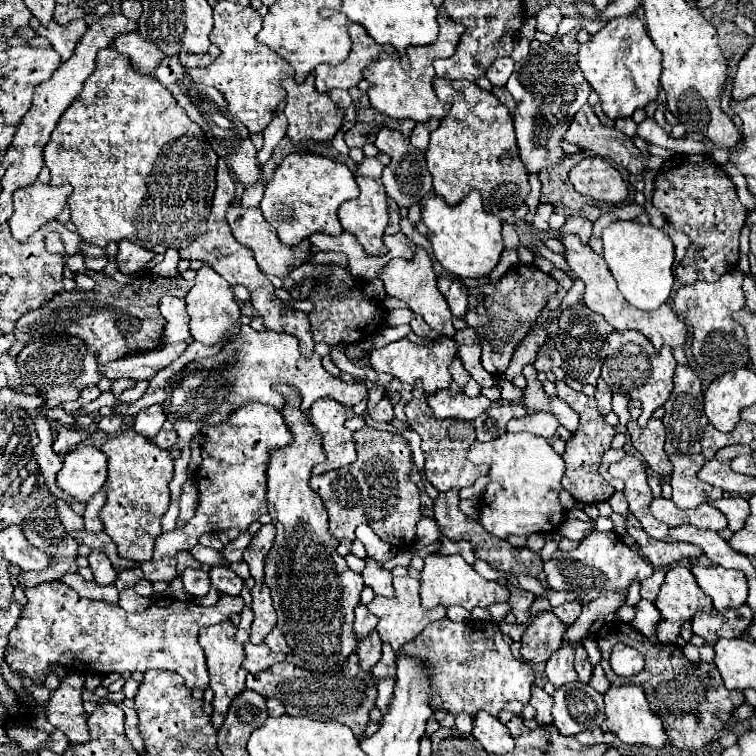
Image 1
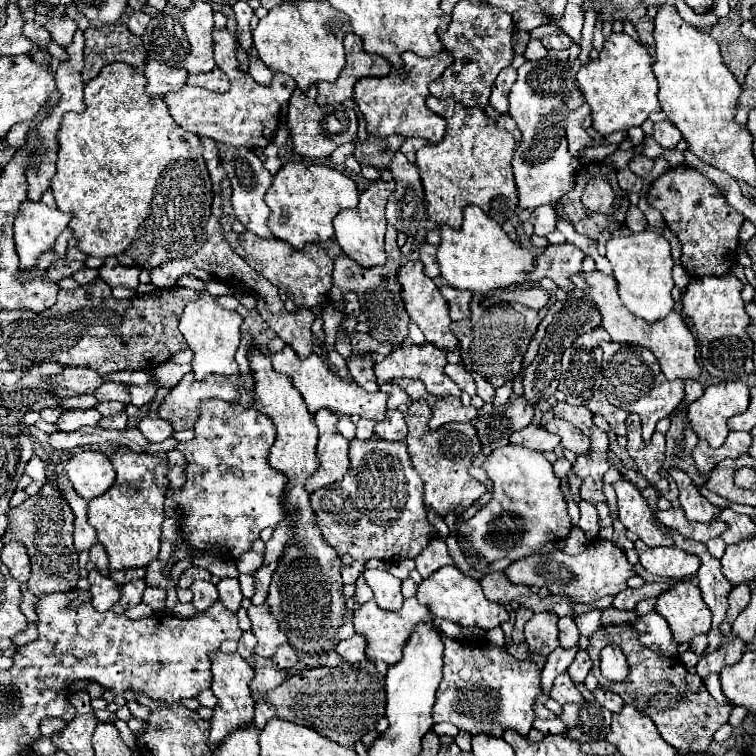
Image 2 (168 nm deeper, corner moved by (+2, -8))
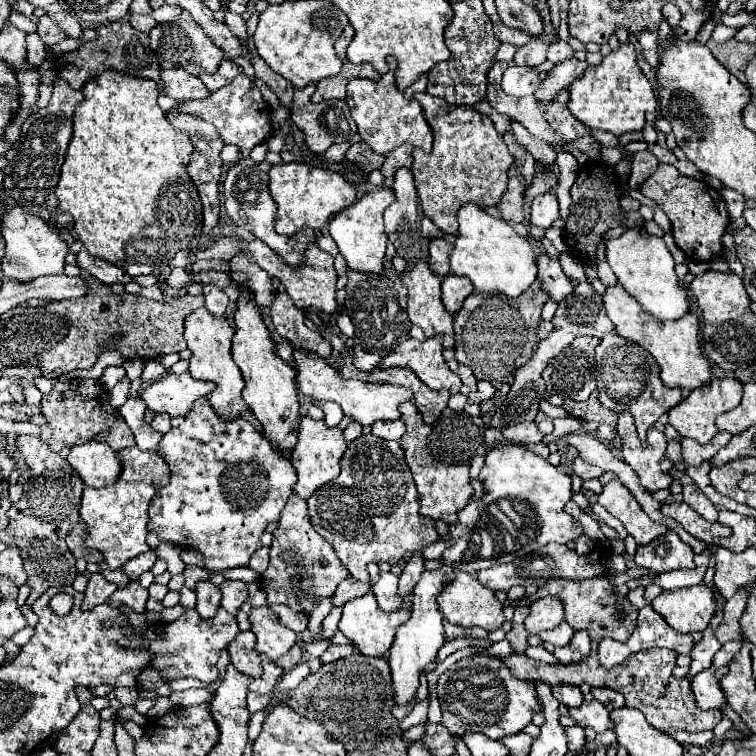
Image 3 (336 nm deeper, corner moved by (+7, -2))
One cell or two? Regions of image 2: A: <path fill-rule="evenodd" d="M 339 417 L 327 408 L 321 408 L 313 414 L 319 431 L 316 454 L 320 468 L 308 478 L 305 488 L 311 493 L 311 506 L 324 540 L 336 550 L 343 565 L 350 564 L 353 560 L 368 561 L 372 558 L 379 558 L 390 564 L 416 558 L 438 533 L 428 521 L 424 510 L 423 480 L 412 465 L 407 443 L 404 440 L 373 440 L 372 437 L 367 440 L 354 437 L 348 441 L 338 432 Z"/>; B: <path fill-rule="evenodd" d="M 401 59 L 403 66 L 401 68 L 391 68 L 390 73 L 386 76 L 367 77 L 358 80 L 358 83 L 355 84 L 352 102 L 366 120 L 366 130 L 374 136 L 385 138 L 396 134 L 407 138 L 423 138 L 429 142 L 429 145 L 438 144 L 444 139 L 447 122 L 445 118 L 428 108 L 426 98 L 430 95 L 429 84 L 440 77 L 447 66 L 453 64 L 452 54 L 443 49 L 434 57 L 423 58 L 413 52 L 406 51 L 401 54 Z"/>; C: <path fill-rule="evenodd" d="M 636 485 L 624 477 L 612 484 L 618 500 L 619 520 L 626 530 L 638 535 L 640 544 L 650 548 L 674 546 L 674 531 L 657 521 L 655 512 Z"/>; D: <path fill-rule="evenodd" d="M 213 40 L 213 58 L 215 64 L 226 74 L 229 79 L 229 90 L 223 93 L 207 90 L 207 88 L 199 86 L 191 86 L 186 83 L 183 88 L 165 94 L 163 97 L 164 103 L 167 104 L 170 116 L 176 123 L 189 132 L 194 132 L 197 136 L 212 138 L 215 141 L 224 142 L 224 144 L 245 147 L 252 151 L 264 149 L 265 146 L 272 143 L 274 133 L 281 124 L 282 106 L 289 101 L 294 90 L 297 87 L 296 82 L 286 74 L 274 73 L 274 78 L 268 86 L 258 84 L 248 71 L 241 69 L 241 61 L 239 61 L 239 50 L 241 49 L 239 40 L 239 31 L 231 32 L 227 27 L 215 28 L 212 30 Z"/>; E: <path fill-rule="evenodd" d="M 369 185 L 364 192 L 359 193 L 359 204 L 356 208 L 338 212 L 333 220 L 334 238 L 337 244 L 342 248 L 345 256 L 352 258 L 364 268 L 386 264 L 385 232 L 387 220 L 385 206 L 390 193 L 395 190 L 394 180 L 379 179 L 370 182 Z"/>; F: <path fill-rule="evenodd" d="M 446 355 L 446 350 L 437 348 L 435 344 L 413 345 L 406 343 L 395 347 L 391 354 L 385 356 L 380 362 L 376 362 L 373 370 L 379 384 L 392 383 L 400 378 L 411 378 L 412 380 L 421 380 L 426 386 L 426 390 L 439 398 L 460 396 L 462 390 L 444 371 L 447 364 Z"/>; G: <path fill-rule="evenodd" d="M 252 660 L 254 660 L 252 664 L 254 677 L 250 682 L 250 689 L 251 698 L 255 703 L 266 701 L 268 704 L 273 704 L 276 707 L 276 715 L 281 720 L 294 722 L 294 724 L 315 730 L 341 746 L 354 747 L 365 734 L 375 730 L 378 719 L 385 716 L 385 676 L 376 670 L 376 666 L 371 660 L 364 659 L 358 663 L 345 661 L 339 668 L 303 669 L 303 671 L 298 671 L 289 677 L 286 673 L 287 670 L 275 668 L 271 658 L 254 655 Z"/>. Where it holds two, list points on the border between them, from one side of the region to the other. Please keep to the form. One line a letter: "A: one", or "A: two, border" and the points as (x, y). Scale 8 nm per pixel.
A: two, border (349, 441), (348, 466), (342, 477), (316, 488), (311, 493)
B: one
C: one
D: one
E: one
F: one
G: two, border (287, 677), (270, 690), (251, 691)

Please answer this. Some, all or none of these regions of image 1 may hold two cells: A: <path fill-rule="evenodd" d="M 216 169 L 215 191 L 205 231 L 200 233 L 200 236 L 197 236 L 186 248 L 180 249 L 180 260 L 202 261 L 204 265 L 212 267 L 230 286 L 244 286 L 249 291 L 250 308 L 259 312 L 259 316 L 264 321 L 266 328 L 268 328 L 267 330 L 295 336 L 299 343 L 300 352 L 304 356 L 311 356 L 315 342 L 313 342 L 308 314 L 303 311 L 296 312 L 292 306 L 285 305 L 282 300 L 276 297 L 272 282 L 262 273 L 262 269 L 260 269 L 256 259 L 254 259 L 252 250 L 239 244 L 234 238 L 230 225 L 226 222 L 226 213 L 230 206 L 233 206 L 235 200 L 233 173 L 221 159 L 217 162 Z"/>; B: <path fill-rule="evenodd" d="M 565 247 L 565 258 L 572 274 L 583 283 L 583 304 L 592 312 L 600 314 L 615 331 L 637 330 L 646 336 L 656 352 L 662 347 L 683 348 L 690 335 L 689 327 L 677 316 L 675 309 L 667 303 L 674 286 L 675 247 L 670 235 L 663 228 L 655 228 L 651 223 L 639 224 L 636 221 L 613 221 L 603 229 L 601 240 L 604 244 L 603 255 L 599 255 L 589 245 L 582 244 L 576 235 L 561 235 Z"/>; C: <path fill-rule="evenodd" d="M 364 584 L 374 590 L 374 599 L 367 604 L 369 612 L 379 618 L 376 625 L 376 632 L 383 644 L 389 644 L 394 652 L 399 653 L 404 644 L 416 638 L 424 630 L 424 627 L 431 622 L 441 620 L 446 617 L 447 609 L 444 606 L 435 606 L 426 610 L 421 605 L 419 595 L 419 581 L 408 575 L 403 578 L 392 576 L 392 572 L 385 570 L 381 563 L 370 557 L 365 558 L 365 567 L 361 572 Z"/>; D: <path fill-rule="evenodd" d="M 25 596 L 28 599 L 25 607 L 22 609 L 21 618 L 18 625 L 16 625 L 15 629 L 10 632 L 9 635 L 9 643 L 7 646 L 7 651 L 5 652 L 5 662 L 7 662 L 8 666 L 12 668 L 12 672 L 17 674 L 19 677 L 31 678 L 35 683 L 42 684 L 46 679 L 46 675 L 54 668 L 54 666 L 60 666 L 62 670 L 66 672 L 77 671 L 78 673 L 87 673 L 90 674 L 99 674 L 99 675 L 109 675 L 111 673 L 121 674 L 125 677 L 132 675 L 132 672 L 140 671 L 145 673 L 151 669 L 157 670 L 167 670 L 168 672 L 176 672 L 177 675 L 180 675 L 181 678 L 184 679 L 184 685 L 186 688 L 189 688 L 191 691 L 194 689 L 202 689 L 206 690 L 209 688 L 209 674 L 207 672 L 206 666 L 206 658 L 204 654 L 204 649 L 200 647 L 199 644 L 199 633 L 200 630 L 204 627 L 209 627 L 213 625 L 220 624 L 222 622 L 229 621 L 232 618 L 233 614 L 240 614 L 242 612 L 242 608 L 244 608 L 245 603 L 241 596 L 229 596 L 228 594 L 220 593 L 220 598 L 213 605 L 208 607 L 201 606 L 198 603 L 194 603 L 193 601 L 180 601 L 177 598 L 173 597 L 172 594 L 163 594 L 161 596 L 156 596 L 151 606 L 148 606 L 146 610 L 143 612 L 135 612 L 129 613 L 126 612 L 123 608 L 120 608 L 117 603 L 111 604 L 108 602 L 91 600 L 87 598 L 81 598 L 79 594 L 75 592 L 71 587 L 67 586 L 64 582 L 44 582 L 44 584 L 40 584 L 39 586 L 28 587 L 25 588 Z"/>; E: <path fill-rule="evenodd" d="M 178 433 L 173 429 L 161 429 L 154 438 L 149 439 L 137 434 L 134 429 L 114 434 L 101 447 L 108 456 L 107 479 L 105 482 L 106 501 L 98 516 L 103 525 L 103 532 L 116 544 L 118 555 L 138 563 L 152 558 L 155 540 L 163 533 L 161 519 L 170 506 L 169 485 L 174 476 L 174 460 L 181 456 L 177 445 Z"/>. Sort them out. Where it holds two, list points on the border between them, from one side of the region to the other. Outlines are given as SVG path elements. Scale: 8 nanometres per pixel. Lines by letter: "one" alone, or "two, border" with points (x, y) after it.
A: one
B: two, border (603, 255), (617, 289), (626, 300), (646, 310), (656, 309), (662, 303), (666, 303)
C: two, border (393, 577), (392, 586), (394, 594), (391, 597), (380, 594), (376, 595)
D: one
E: two, border (149, 441), (155, 443), (160, 448), (175, 446)

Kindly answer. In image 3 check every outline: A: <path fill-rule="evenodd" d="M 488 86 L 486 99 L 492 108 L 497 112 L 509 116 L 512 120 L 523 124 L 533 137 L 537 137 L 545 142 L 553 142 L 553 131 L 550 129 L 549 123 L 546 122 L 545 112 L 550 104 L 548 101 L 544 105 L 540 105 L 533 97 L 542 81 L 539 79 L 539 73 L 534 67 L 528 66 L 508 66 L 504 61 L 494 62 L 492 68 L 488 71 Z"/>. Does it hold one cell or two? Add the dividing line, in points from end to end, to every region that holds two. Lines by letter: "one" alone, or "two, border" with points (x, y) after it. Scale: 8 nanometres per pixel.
A: two, border (508, 66), (501, 76), (502, 89), (513, 96), (532, 96)

